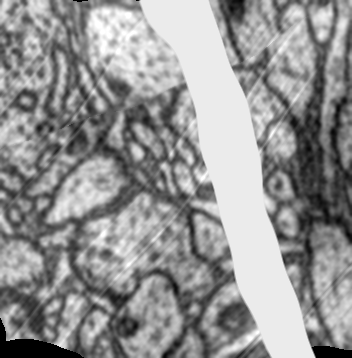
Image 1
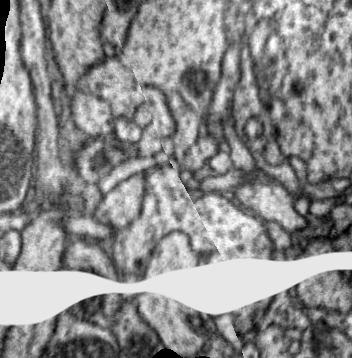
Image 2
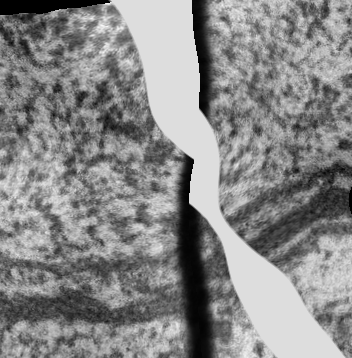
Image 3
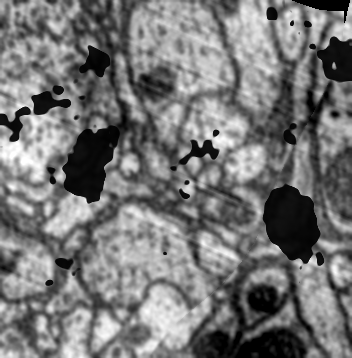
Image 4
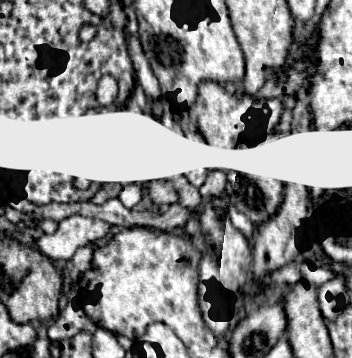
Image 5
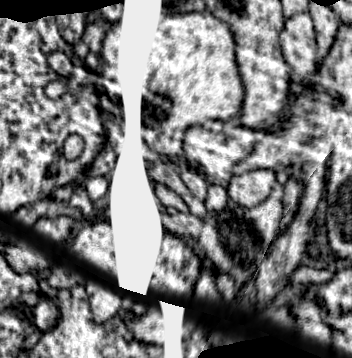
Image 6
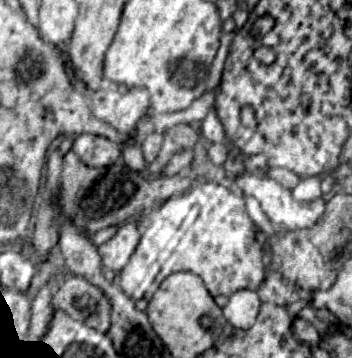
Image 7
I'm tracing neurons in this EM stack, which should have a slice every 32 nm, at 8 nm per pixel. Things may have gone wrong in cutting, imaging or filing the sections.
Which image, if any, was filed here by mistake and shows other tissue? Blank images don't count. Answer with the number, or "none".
3

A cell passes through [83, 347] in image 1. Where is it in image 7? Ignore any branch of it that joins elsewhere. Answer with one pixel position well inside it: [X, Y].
[240, 311]

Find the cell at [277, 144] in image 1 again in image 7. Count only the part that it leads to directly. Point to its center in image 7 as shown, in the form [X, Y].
[95, 151]

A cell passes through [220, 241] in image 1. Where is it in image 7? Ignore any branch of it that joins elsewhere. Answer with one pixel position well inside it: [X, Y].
[115, 255]

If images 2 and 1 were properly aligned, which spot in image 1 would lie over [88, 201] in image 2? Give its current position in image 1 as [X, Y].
[290, 223]

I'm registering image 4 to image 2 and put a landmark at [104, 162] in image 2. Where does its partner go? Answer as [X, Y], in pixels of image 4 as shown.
[232, 213]

